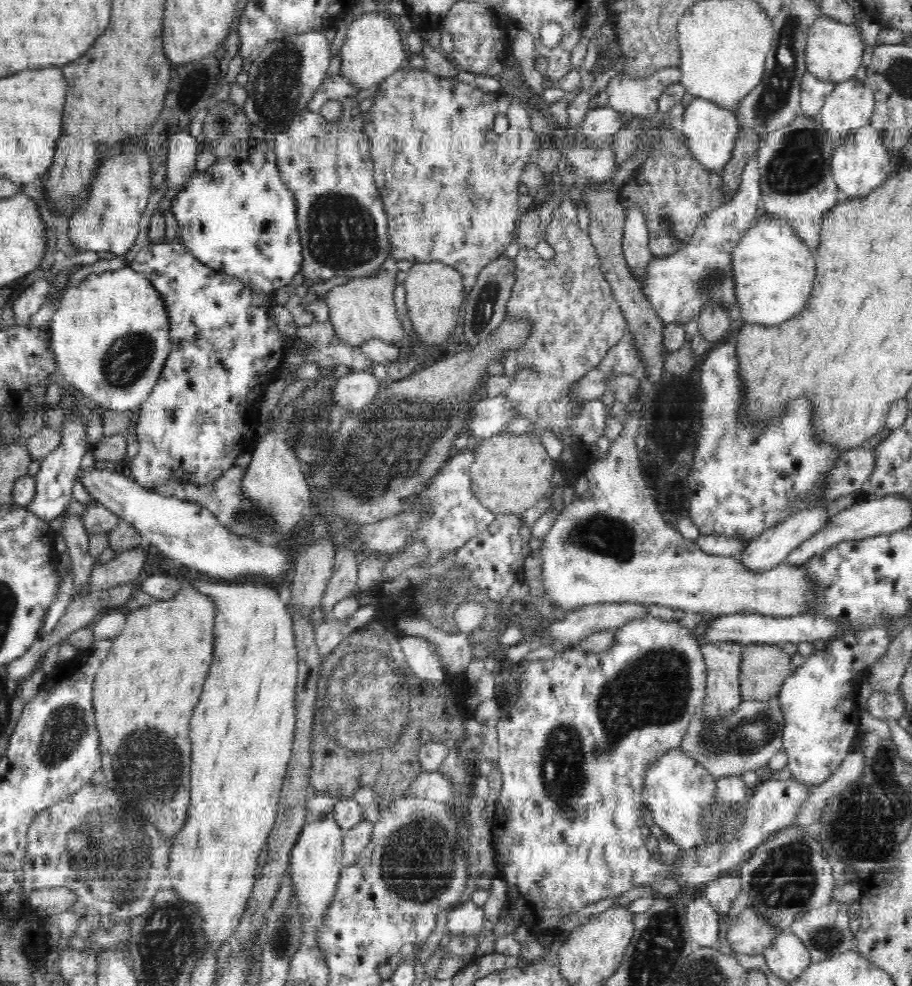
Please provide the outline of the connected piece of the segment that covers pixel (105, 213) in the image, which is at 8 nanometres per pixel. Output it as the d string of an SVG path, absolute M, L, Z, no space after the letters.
M126 152L110 158L100 168L90 196L84 194L82 200L88 197L84 210L78 210L70 220L70 240L82 250L101 255L104 255L104 250L108 250L108 256L127 253L136 242L138 222L148 206L150 192L150 166L144 152Z

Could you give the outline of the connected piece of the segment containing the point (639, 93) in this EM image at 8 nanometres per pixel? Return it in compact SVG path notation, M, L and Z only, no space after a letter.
M679 68L656 69L646 78L620 74L622 82L608 82L605 91L609 94L607 105L616 112L622 112L626 122L634 117L650 118L658 111L658 101L664 88L679 84L682 72Z

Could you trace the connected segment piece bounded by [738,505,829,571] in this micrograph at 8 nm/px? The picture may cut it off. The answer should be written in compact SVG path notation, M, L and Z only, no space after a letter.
M812 505L803 507L798 512L791 513L784 521L780 521L772 528L768 528L758 536L748 542L744 551L738 559L748 567L748 569L770 569L785 562L792 549L798 548L799 544L814 536L816 532L828 522L827 510L825 505Z

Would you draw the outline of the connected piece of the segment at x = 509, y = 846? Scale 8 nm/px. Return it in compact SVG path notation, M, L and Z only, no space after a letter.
M646 613L641 617L634 617L630 621L626 621L619 626L618 629L614 631L614 642L610 646L610 650L602 652L602 654L592 654L591 652L586 653L579 650L567 650L567 649L558 649L558 654L554 655L553 658L548 660L538 660L538 661L523 661L519 666L519 674L521 680L521 689L520 697L518 702L512 706L512 708L507 710L507 714L502 717L497 723L497 734L498 734L498 743L499 743L499 755L498 755L498 765L497 767L501 771L501 775L504 776L504 786L501 786L500 796L495 802L495 815L493 816L493 821L491 824L492 834L494 835L494 846L496 853L496 868L499 872L502 872L504 880L507 884L507 902L506 908L507 912L501 914L502 920L504 922L512 922L516 924L516 927L524 926L524 928L529 930L531 935L540 935L540 937L546 937L547 935L552 934L552 929L560 926L562 922L572 913L581 910L584 906L597 903L600 900L605 900L606 898L616 898L632 890L632 888L638 888L638 886L645 886L648 882L652 880L664 880L670 876L670 870L672 870L672 865L670 864L659 864L655 863L652 858L652 853L650 850L645 847L646 841L642 838L642 832L639 831L640 826L638 825L638 820L643 816L642 811L642 799L639 798L639 792L641 791L641 786L643 784L643 770L646 769L646 766L649 765L656 757L661 755L666 749L674 748L679 746L682 740L682 736L686 734L688 724L690 720L694 718L696 710L700 708L700 705L704 703L706 694L706 683L707 683L707 666L702 654L700 654L700 648L696 644L696 640L692 636L688 636L688 628L684 626L678 626L676 622L662 622L658 618L652 618L652 615Z

